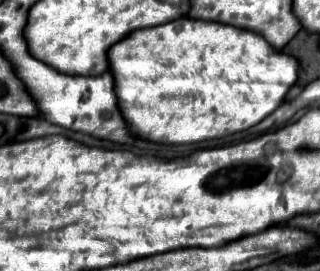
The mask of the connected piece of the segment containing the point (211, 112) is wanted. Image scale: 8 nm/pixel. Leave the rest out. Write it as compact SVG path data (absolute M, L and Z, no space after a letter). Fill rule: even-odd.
M178 18L174 22L160 24L156 28L140 28L136 32L132 32L132 36L128 34L124 40L120 40L116 46L112 46L108 56L110 56L110 70L112 70L114 80L116 80L118 106L122 110L130 130L136 136L148 138L152 142L166 142L166 144L194 144L194 142L222 138L228 132L230 134L242 132L242 130L258 124L260 120L264 120L270 112L274 112L276 106L282 104L286 92L298 80L298 60L294 56L288 56L288 54L272 48L260 34L248 32L248 30L240 30L240 28L234 28L234 26L228 26L228 24L218 24L218 22L200 22L200 20L194 20L194 18Z

